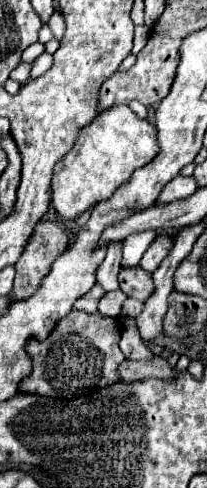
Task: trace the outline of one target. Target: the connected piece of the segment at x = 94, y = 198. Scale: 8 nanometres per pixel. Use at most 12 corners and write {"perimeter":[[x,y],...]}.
{"perimeter":[[127,105],[99,113],[53,169],[71,221],[159,153]]}

